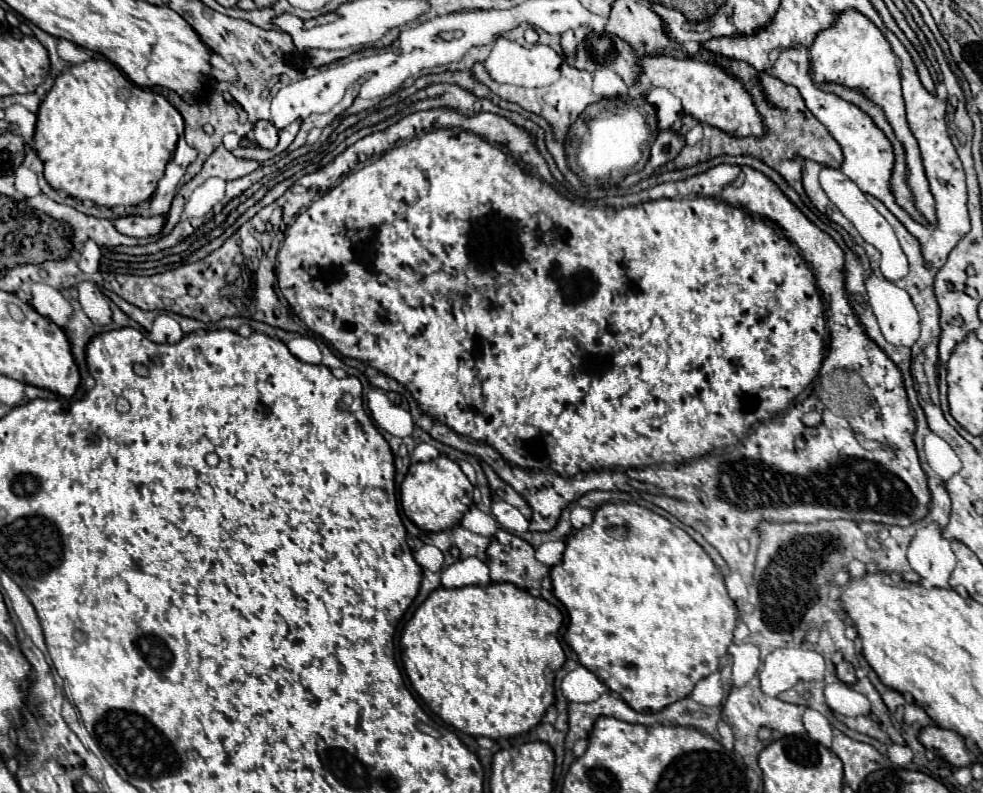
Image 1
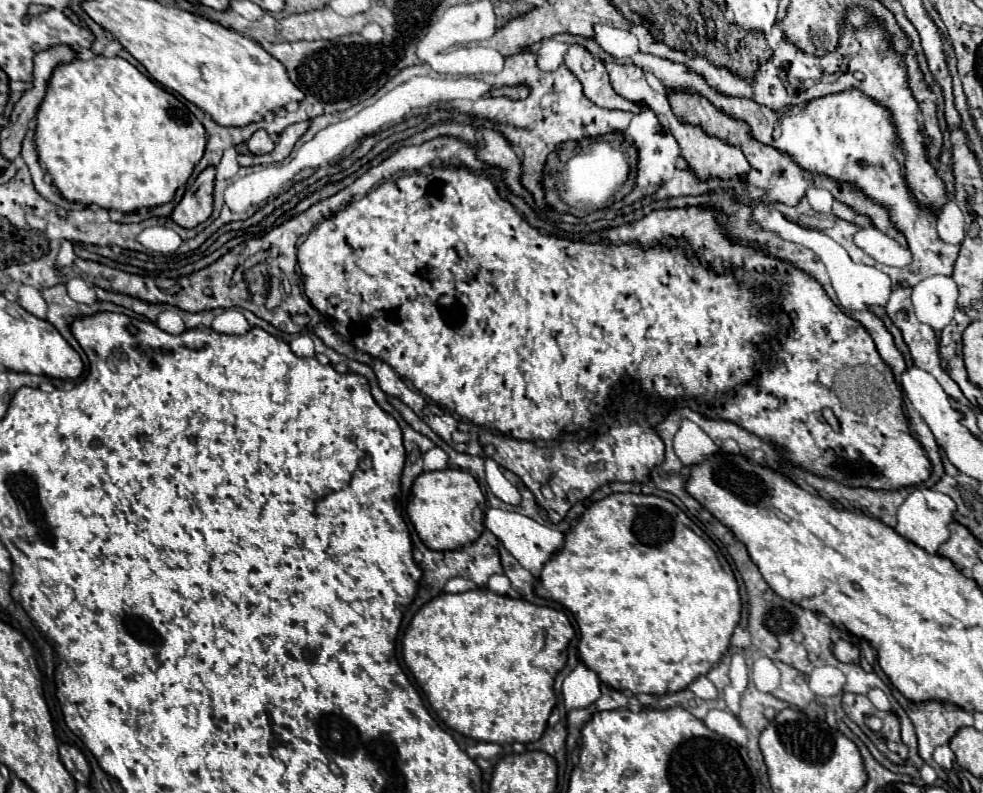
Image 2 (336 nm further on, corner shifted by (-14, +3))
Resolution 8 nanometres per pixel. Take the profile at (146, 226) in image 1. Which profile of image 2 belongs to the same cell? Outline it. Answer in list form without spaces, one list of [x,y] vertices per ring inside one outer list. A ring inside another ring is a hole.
[[[207,168],[197,176],[197,180],[185,190],[183,200],[171,212],[171,220],[175,224],[179,224],[181,228],[195,228],[211,216],[213,180],[215,168]]]

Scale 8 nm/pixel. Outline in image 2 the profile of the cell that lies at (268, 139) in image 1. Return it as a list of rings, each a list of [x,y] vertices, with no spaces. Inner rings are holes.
[[[257,130],[257,132],[249,138],[247,148],[251,150],[251,154],[259,156],[259,154],[267,154],[267,152],[271,152],[271,150],[275,148],[275,142],[269,138],[269,134],[267,134],[265,130]]]

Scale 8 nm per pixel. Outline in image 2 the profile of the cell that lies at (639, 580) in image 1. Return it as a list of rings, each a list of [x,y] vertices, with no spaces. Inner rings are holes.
[[[611,494],[595,504],[591,504],[577,526],[565,536],[565,546],[547,566],[543,566],[541,572],[541,588],[543,594],[555,602],[561,602],[577,620],[581,640],[579,640],[579,656],[581,662],[591,666],[603,678],[605,684],[609,684],[615,690],[629,690],[633,694],[669,694],[669,692],[679,692],[685,690],[693,680],[699,676],[707,674],[729,650],[729,642],[733,636],[733,630],[741,618],[741,596],[739,596],[739,586],[733,576],[733,570],[725,564],[719,562],[715,550],[701,538],[697,536],[691,528],[687,528],[681,522],[671,522],[671,502],[659,496],[647,496],[647,494]]]

